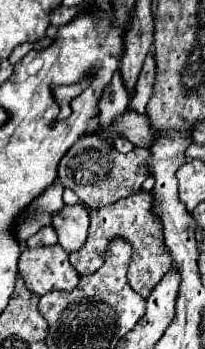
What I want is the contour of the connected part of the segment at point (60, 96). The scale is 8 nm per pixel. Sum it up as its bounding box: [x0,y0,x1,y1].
[51,84,89,120]

